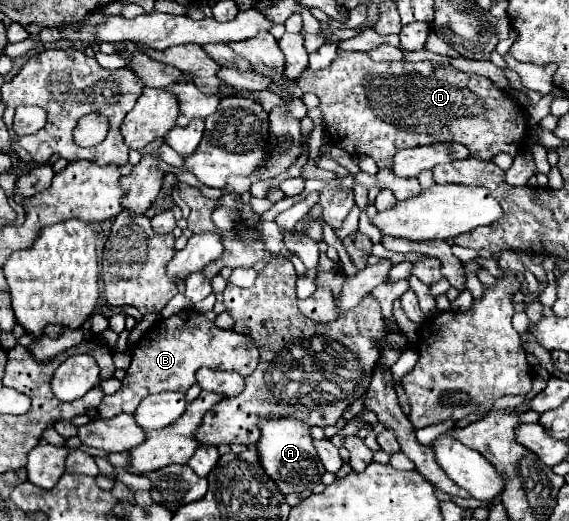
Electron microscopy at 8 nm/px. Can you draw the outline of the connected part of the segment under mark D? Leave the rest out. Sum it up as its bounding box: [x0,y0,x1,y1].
[297,49,525,169]

